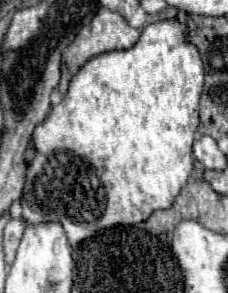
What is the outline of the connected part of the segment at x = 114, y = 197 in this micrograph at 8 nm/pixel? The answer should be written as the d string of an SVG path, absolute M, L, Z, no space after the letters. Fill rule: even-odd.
M176 18L170 20L158 20L150 26L146 26L140 34L140 40L128 48L128 50L112 50L112 52L104 52L98 54L94 58L90 58L78 72L76 76L70 80L68 92L64 96L64 100L52 108L50 116L34 130L32 142L36 146L36 156L28 166L28 176L26 176L26 186L24 186L24 194L22 194L22 218L28 224L36 224L36 222L48 222L48 220L56 220L64 226L66 236L70 240L72 246L76 246L78 242L82 242L84 238L90 238L92 234L104 230L104 228L112 228L112 226L132 226L138 224L142 220L146 220L154 210L160 208L170 208L176 200L176 196L180 194L180 188L186 184L190 170L192 170L192 142L194 142L194 134L198 130L200 118L198 118L198 110L200 110L200 94L204 90L204 66L202 66L202 58L198 48L188 42L188 26L178 22Z

